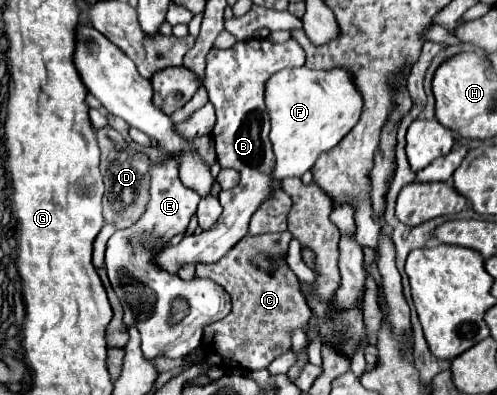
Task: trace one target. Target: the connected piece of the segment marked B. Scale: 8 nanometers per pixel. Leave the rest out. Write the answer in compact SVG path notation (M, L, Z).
M251 38L237 42L229 50L211 50L207 54L205 88L209 92L209 102L215 106L217 114L217 122L211 132L217 146L217 162L221 168L237 170L241 174L241 184L219 194L223 214L213 228L201 234L191 234L177 246L167 246L157 256L157 264L161 264L163 270L177 272L177 266L185 262L217 262L247 234L249 218L275 188L273 180L269 178L269 170L273 168L273 150L269 142L269 116L263 102L263 84L281 68L299 68L303 64L305 52L295 40L273 44L265 38Z

